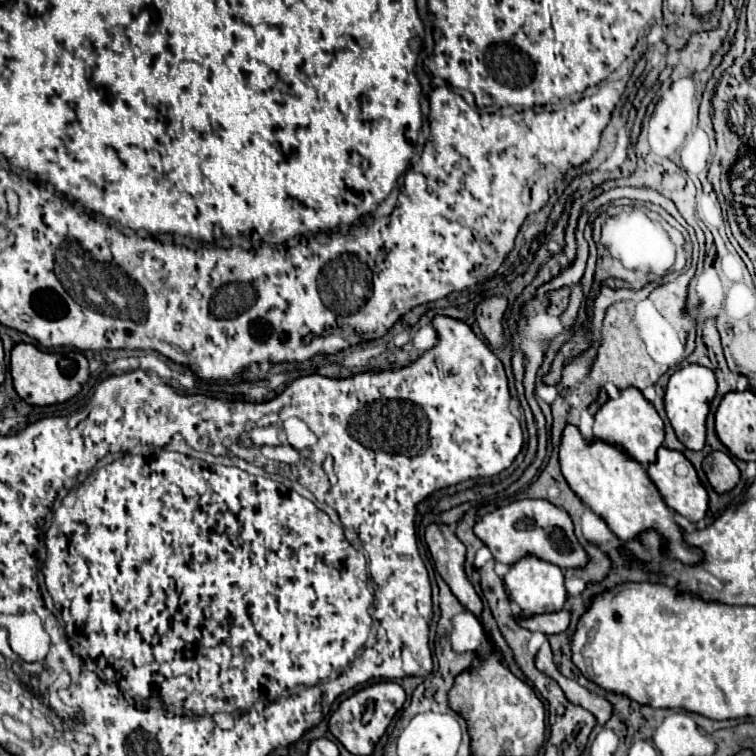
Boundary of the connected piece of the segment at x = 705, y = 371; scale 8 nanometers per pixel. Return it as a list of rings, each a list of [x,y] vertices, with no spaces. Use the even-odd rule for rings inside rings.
[[[688,364],[680,370],[676,370],[670,376],[668,388],[666,388],[666,414],[670,418],[670,424],[676,432],[676,436],[680,438],[680,442],[688,448],[688,450],[702,450],[704,442],[706,442],[706,416],[710,412],[710,402],[716,396],[716,376],[710,368],[700,366],[700,364]]]

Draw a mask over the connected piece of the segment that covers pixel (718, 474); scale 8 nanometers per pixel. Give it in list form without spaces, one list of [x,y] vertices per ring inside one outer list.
[[[712,452],[704,458],[702,468],[716,492],[730,492],[740,482],[740,470],[724,452]]]

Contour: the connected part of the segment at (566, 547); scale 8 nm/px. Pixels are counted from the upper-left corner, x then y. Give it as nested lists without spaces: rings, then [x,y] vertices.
[[[516,500],[504,508],[498,508],[474,526],[474,534],[490,548],[494,560],[506,566],[516,564],[524,556],[536,556],[560,566],[562,570],[584,568],[590,562],[590,556],[574,534],[570,514],[548,500]]]

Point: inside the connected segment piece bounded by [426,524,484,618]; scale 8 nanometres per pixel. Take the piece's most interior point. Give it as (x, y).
(449, 553)

